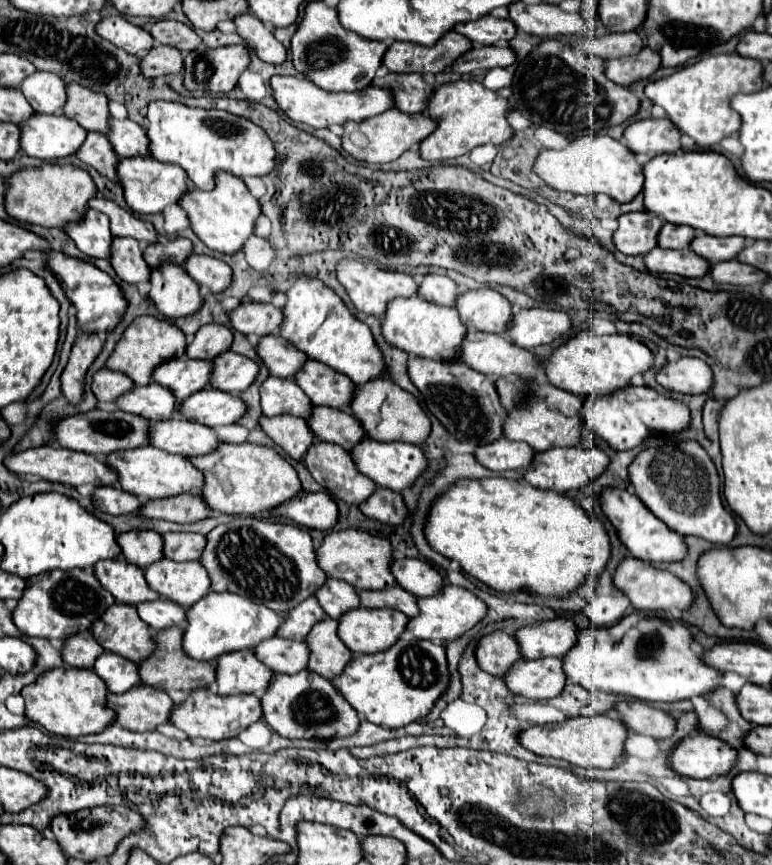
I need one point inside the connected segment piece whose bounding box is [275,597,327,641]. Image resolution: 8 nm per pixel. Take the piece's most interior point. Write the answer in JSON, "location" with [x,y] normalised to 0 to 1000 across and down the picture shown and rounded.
{"location":[386,720]}

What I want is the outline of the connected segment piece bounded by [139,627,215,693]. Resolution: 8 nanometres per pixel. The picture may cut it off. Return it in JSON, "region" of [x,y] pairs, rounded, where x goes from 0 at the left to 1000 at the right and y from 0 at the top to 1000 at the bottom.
{"region":[[[222,725],[222,727],[209,727],[198,739],[201,739],[201,753],[180,766],[180,783],[185,792],[201,794],[201,797],[234,797],[240,801],[253,799],[258,794],[268,794],[273,787],[278,787],[278,771],[266,764],[253,764],[234,755],[234,725]]]}

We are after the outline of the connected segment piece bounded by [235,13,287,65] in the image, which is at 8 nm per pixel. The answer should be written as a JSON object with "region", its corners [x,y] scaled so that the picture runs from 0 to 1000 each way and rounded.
{"region":[[[328,15],[310,17],[304,22],[307,38],[320,47],[323,57],[341,71],[364,75],[372,68],[372,57],[354,43],[354,36],[343,31]]]}

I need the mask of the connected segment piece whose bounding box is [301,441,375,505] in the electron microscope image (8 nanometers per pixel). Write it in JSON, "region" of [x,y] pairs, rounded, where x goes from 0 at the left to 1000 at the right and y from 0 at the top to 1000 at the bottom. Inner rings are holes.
{"region":[[[408,510],[403,514],[403,519],[392,526],[392,538],[400,542],[403,551],[416,561],[421,563],[431,575],[439,575],[455,584],[465,584],[468,579],[473,579],[483,568],[486,568],[486,558],[481,554],[475,554],[473,549],[468,549],[457,533],[455,533],[455,526],[449,521],[444,521],[439,514],[434,512],[421,512],[421,510]]]}

